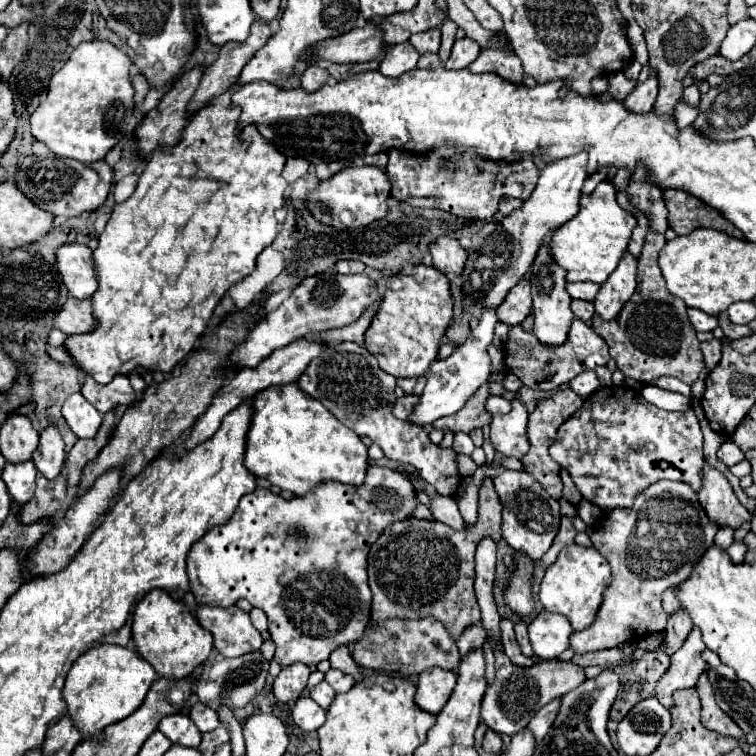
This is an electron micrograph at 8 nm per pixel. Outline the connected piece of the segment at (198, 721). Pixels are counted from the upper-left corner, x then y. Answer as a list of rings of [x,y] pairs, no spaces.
[[[197,702],[191,712],[189,712],[189,718],[195,722],[195,726],[201,730],[201,732],[211,732],[215,730],[221,722],[217,718],[217,712],[211,710],[209,706],[203,706],[201,702]]]

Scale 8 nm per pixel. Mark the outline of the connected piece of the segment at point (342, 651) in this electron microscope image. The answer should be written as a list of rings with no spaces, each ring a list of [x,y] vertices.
[[[339,646],[339,648],[329,656],[329,662],[331,662],[331,668],[339,668],[339,670],[351,674],[355,680],[361,680],[361,672],[359,672],[357,664],[353,662],[353,658],[349,656],[347,646]]]

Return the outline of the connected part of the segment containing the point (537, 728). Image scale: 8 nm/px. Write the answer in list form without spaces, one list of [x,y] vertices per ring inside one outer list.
[[[553,700],[553,702],[549,702],[547,706],[543,706],[543,708],[533,716],[531,722],[527,724],[531,736],[535,738],[535,744],[539,744],[539,742],[545,738],[547,730],[551,728],[551,724],[553,724],[557,712],[559,712],[559,704],[561,704],[561,700]]]

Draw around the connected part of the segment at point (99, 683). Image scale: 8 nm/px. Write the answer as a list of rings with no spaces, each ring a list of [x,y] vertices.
[[[101,644],[83,654],[67,674],[63,700],[67,702],[67,714],[75,728],[81,730],[83,740],[101,740],[103,730],[129,714],[133,714],[145,700],[157,674],[149,662],[145,662],[135,648]]]

